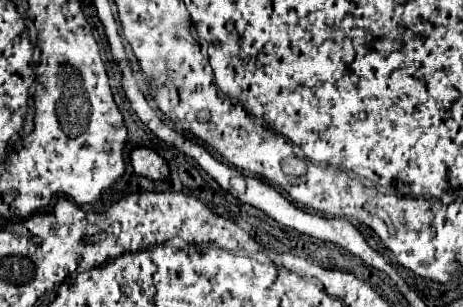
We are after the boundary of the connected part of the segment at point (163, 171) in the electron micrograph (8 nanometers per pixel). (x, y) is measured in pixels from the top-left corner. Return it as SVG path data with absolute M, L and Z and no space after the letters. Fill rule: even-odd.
M133 147L129 159L131 159L131 165L133 165L137 175L153 179L153 181L167 179L169 167L167 167L165 159L159 157L153 149L149 149L149 147Z

